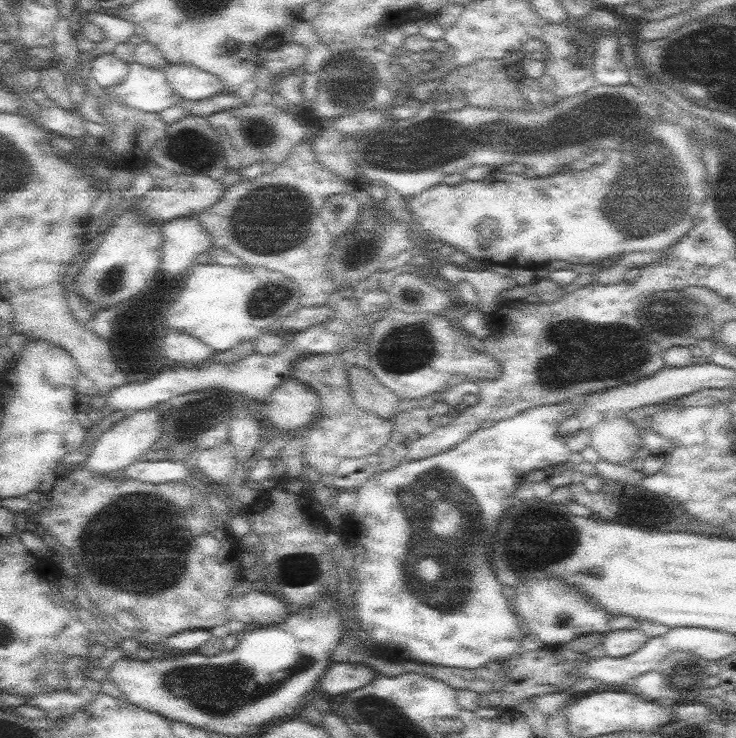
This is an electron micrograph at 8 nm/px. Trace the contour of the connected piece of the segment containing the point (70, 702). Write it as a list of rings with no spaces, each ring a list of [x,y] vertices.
[[[86,672],[85,676],[88,678],[84,680],[84,687],[79,691],[72,692],[70,689],[66,689],[65,691],[28,695],[26,696],[27,702],[32,706],[42,708],[46,712],[49,722],[64,715],[73,715],[76,709],[80,709],[84,703],[92,701],[102,691],[100,682],[93,680],[89,675],[90,673]]]

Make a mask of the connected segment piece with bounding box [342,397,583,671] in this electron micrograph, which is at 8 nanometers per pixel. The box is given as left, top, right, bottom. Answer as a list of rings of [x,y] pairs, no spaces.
[[[576,397],[561,404],[538,406],[530,408],[514,418],[500,420],[494,426],[486,429],[478,429],[473,432],[467,440],[460,442],[455,448],[429,457],[428,459],[404,462],[388,472],[382,472],[372,479],[366,480],[360,488],[356,490],[357,498],[355,504],[344,516],[342,527],[343,545],[348,552],[353,553],[354,564],[352,570],[356,570],[358,578],[358,590],[354,591],[352,604],[356,608],[356,614],[361,621],[361,627],[376,640],[378,654],[391,662],[416,661],[430,665],[441,665],[451,668],[464,668],[476,671],[481,667],[486,667],[492,660],[504,660],[510,658],[514,652],[521,648],[521,642],[525,638],[526,630],[521,623],[519,615],[513,610],[510,598],[504,595],[502,584],[496,578],[496,574],[490,570],[488,562],[488,552],[490,552],[490,540],[492,534],[496,532],[496,526],[500,522],[500,516],[506,508],[512,506],[514,492],[522,482],[525,482],[526,475],[532,470],[546,470],[558,467],[568,462],[571,451],[566,445],[566,439],[559,435],[558,425],[562,421],[572,418],[581,406],[583,398]]]

